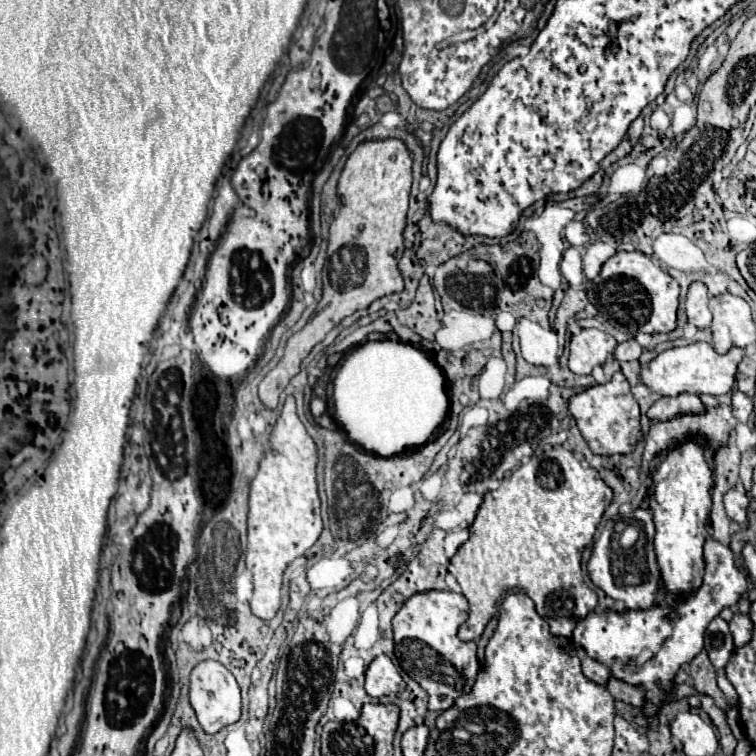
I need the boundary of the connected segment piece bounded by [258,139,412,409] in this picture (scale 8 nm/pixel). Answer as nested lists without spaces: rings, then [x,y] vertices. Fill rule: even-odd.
[[[398,139],[366,141],[348,157],[338,181],[340,211],[334,217],[334,225],[330,225],[328,259],[322,269],[324,293],[314,317],[302,331],[288,339],[284,357],[258,387],[260,401],[266,409],[276,409],[280,393],[286,389],[290,379],[298,375],[302,359],[344,317],[356,313],[358,309],[368,309],[372,301],[384,295],[400,293],[404,289],[398,259],[402,255],[402,231],[406,227],[410,185],[412,159],[406,145]]]

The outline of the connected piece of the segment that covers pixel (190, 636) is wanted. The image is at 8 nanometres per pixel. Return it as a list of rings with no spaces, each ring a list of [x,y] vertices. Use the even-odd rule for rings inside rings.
[[[192,617],[184,627],[182,627],[182,641],[188,643],[196,651],[204,651],[210,647],[210,627],[206,619]]]

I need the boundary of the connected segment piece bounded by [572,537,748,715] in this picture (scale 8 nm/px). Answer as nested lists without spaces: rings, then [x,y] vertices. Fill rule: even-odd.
[[[708,537],[704,545],[704,561],[706,561],[706,573],[702,587],[696,589],[690,597],[682,599],[676,607],[656,605],[656,609],[646,609],[646,611],[626,611],[626,613],[606,611],[600,615],[590,613],[576,625],[572,633],[576,645],[584,647],[588,657],[596,659],[602,665],[608,665],[616,679],[646,687],[648,703],[644,707],[644,713],[648,715],[654,715],[662,705],[662,701],[668,701],[672,693],[672,677],[676,675],[680,665],[690,663],[702,651],[706,625],[724,607],[736,607],[742,593],[748,589],[748,579],[736,567],[734,553],[730,547]],[[644,649],[648,649],[652,657],[644,663],[632,663],[640,657]]]

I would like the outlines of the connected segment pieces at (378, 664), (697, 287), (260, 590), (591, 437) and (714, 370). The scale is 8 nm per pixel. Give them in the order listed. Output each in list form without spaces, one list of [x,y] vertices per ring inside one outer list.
[[[378,655],[368,671],[366,671],[366,693],[370,697],[384,697],[384,695],[396,695],[406,689],[406,683],[390,657]]]
[[[692,283],[686,295],[686,315],[688,323],[696,325],[698,329],[710,327],[712,313],[708,311],[708,293],[704,283]]]
[[[286,397],[270,441],[272,449],[264,455],[260,469],[250,485],[246,553],[246,565],[254,581],[250,607],[252,613],[262,621],[270,621],[282,605],[282,575],[286,567],[294,559],[302,557],[322,533],[320,497],[316,491],[318,449],[296,415],[294,397]]]
[[[616,373],[608,383],[594,385],[570,399],[570,413],[574,415],[582,437],[596,455],[630,453],[640,435],[640,409],[630,391],[630,385],[622,373]]]
[[[692,343],[686,347],[672,347],[662,351],[656,359],[642,367],[642,383],[658,395],[676,397],[680,393],[710,393],[724,395],[734,387],[736,367],[746,355],[744,349],[732,347],[726,355],[718,355],[710,343]]]

